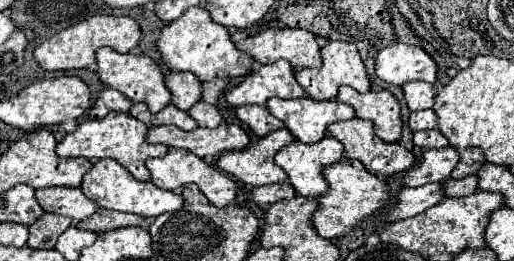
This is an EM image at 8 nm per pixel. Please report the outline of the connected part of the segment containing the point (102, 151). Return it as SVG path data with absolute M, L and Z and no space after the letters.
M110 111L104 119L82 121L74 133L68 133L56 145L56 153L58 153L58 157L86 157L90 161L110 157L110 159L118 161L122 167L126 167L132 173L134 179L150 181L150 173L148 173L144 161L150 159L150 157L164 157L168 153L168 147L146 143L144 141L146 133L148 133L148 127L144 123L140 123L138 119L130 117L128 113Z

